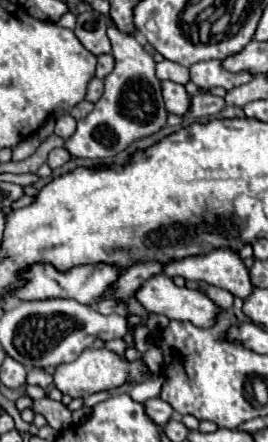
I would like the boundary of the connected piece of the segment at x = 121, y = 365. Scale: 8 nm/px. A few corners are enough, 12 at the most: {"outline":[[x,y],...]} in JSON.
{"outline":[[84,349],[56,367],[54,385],[72,399],[136,385],[144,359]]}

